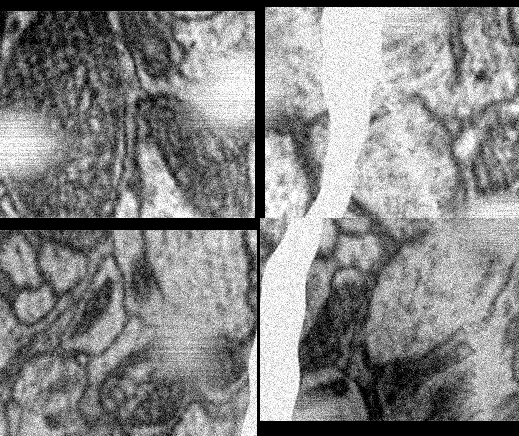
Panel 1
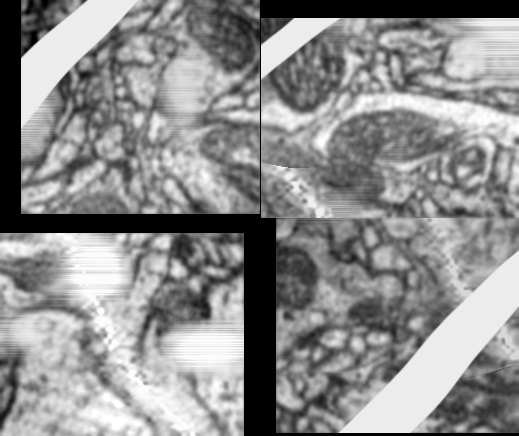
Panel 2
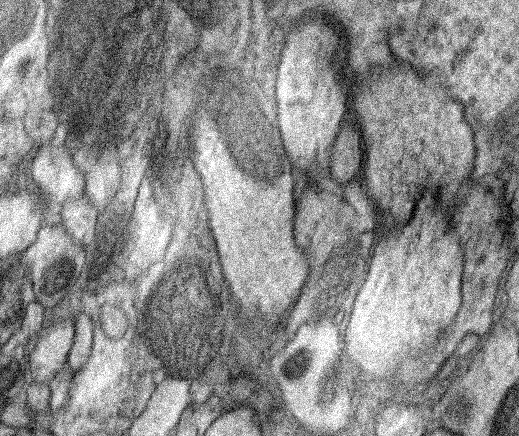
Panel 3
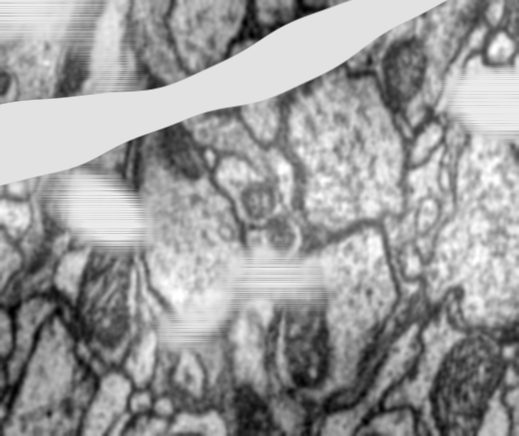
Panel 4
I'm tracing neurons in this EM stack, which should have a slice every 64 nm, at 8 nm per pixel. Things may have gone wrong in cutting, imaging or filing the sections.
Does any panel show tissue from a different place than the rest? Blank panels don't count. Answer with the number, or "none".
2

